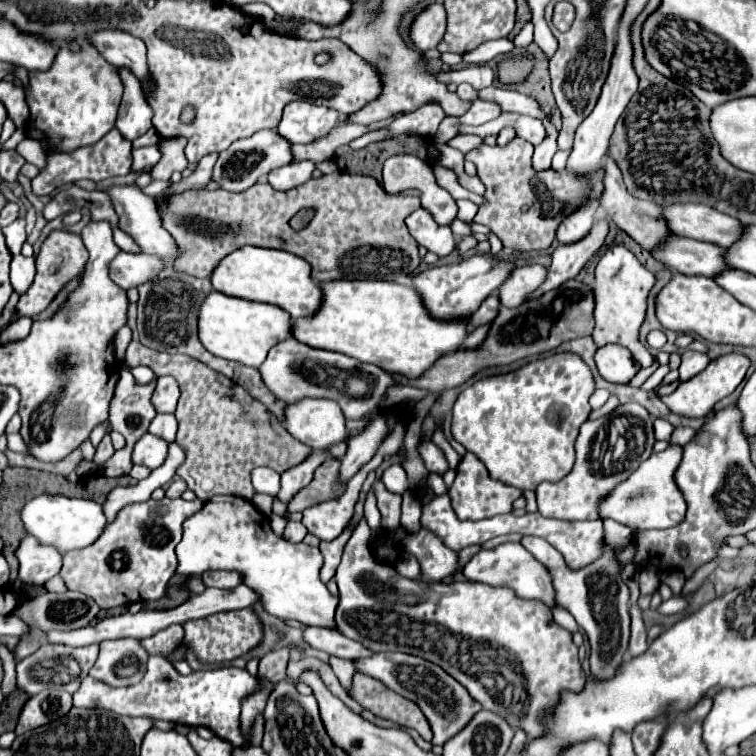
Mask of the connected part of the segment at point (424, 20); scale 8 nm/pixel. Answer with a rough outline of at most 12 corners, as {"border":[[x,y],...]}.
{"border":[[441,3],[429,5],[413,23],[419,51],[435,49],[445,33]]}

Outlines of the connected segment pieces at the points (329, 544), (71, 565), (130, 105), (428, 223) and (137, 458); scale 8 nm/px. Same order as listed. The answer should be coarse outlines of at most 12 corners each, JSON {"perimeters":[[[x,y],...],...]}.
{"perimeters":[[[353,525],[333,541],[321,541],[325,557],[321,581],[329,581],[341,561],[343,547],[353,535]],[[201,499],[125,507],[63,555],[101,609],[161,599]],[[117,67],[125,85],[117,129],[133,141],[151,129],[141,81]],[[423,207],[407,217],[413,239],[439,259],[455,251],[449,225]],[[145,433],[133,449],[133,465],[157,469],[167,443]]]}

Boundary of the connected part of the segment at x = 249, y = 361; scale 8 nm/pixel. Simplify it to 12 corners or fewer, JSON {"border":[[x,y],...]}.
{"border":[[211,291],[197,333],[209,353],[259,367],[291,315]]}

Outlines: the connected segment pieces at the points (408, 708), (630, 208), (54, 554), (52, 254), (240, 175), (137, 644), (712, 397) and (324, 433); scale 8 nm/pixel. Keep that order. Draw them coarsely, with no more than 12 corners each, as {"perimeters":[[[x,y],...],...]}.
{"perimeters":[[[355,673],[349,695],[373,715],[433,733],[413,701]],[[605,157],[601,207],[643,249],[669,235],[661,207],[633,197]],[[21,539],[15,557],[25,585],[43,585],[61,569],[61,553]],[[53,231],[37,255],[33,285],[13,321],[37,317],[73,279],[87,249],[79,235]],[[275,129],[235,141],[219,155],[213,181],[239,193],[291,161]],[[141,639],[103,641],[93,679],[113,687],[141,681]],[[721,355],[661,397],[673,413],[703,417],[745,379],[749,357]],[[333,399],[285,407],[285,429],[313,451],[349,431]]]}

